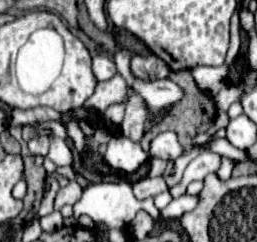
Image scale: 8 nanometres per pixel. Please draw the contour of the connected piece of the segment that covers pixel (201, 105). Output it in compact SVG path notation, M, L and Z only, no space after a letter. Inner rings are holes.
M188 70L182 72L174 72L172 74L174 82L178 82L180 86L184 86L186 96L168 112L170 120L156 120L152 124L152 120L148 122L146 134L142 138L142 148L148 150L148 142L164 132L164 130L174 130L178 134L178 140L184 148L184 154L192 150L194 144L194 136L200 132L208 132L212 126L212 120L216 116L216 104L214 100L204 94L192 80ZM174 114L178 114L178 118L174 118Z

